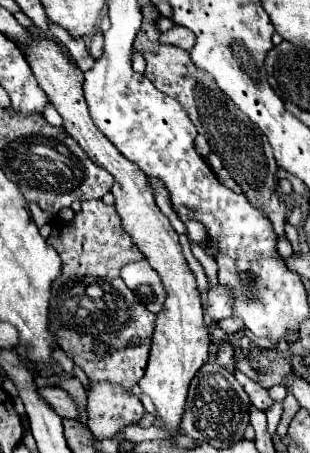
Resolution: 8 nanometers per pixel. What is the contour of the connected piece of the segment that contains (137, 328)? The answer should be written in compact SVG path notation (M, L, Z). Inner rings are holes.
M102 200L84 202L82 212L76 214L70 222L56 218L50 222L50 226L52 226L52 232L46 242L62 258L62 274L52 284L52 296L50 296L50 328L58 338L58 346L66 352L68 358L74 360L76 366L80 366L86 372L90 380L114 382L124 386L126 390L132 390L132 386L138 384L138 380L144 376L144 370L146 370L156 314L144 308L144 304L138 304L134 292L126 288L120 276L120 268L128 262L144 260L144 254L136 248L136 244L132 244L132 238L128 236L128 232L124 232L116 208L106 206ZM94 282L106 284L106 294L86 294L86 290Z

